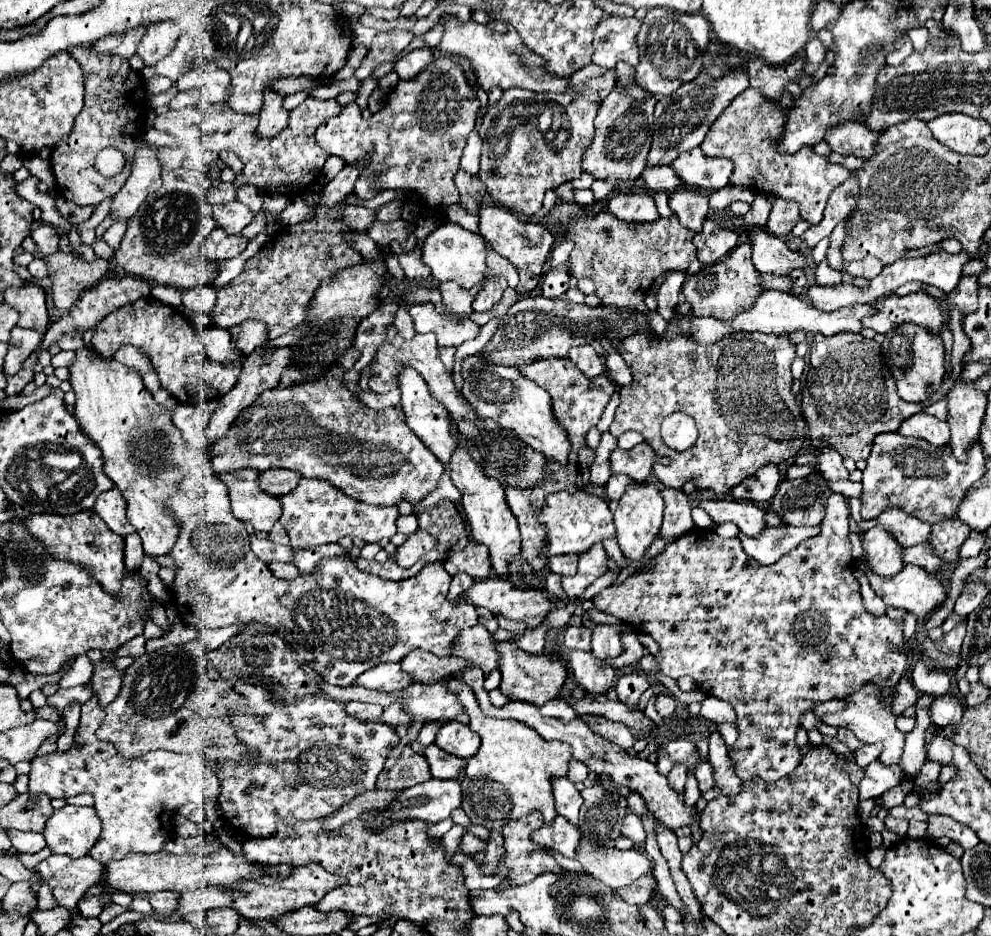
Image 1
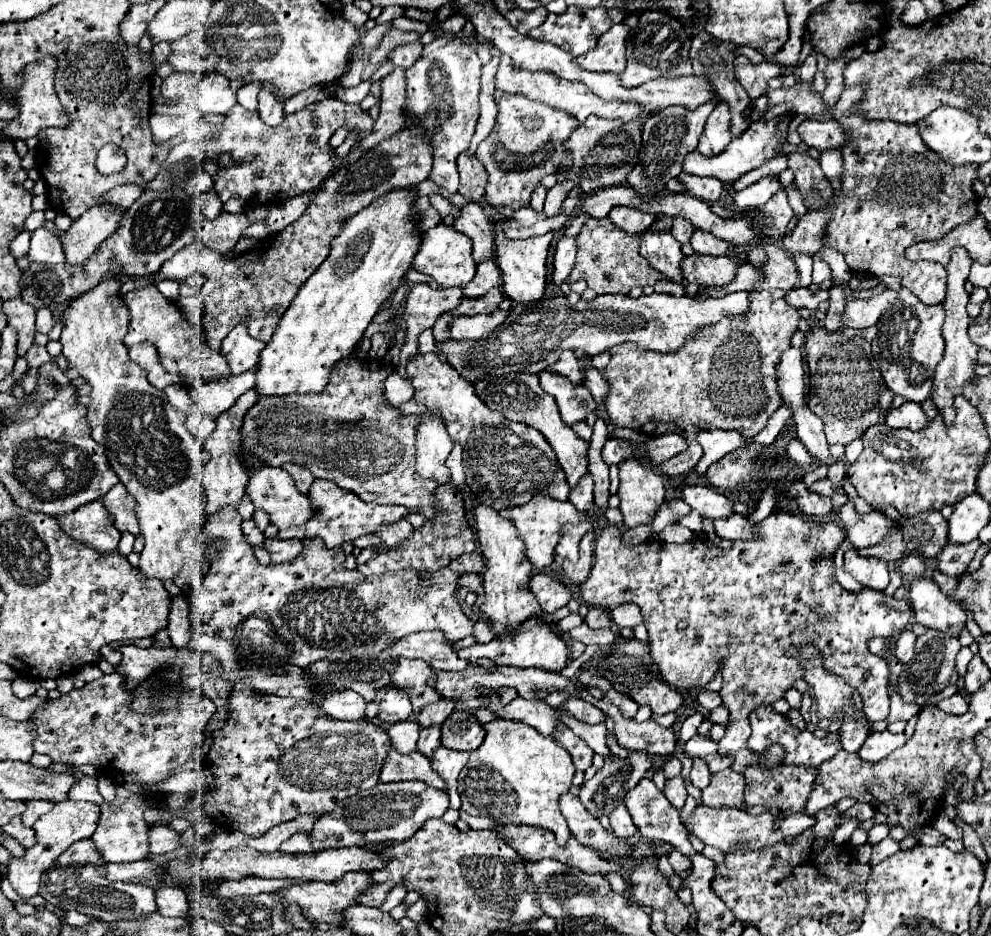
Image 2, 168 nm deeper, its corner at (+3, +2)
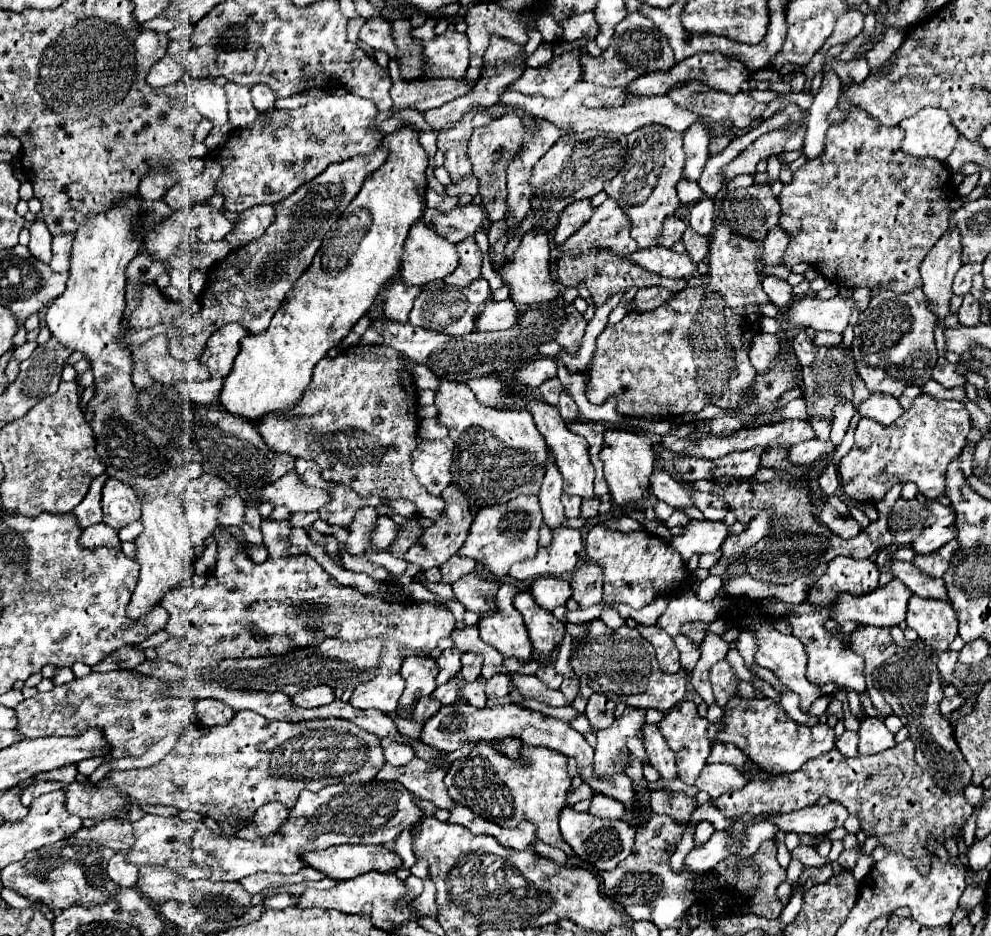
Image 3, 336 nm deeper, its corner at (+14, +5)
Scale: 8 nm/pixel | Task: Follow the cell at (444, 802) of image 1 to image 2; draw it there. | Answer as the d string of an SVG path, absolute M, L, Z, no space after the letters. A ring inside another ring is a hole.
M396 781L378 783L364 793L354 793L334 811L322 813L312 831L308 833L314 851L338 849L348 845L380 845L380 843L400 843L412 837L424 821L432 817L442 817L448 809L448 793L428 787L422 781Z

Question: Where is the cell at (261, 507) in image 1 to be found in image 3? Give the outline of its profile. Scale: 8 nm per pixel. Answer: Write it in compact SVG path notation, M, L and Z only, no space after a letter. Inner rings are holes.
M293 470L281 476L277 482L263 486L259 492L259 498L261 502L269 502L273 506L287 506L291 514L315 512L331 500L325 490L303 486Z

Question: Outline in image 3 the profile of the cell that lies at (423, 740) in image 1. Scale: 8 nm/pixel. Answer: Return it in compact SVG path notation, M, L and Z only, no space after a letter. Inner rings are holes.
M447 682L447 684L439 686L431 696L447 706L447 704L453 704L457 700L457 694L459 694L459 686L455 682Z

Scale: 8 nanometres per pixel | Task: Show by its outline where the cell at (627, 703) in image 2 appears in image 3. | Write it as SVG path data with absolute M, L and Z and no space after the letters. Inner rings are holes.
M595 692L587 702L585 714L595 728L605 728L615 722L615 704L607 696Z

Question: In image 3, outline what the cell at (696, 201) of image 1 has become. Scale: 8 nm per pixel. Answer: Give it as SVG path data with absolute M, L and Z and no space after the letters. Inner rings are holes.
M677 216L665 218L665 222L663 222L663 234L661 234L661 246L671 248L675 242L679 242L685 228L687 228L685 220L681 220Z

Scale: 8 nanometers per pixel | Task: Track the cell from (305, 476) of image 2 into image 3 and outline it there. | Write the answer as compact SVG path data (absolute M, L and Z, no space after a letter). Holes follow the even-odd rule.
M295 460L295 472L301 478L301 484L313 488L327 488L329 482L321 478L321 468L313 460Z

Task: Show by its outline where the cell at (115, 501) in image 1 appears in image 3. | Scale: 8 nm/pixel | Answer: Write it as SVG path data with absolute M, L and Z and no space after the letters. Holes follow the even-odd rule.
M109 478L103 486L103 522L115 530L133 524L141 516L141 502L131 486Z

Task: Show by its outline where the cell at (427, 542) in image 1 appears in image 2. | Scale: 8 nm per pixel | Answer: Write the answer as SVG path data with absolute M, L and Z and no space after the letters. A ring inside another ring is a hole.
M400 519L396 523L384 523L376 531L376 537L380 539L380 549L382 551L388 551L392 545L404 541L408 535L412 535L412 525L406 519Z

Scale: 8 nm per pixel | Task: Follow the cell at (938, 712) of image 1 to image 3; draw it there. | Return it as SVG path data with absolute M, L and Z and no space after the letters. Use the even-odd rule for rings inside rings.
M959 694L953 696L953 698L943 698L943 700L941 700L941 714L943 714L943 716L949 716L949 714L951 714L953 710L957 710L963 702L965 702L965 698L959 696Z

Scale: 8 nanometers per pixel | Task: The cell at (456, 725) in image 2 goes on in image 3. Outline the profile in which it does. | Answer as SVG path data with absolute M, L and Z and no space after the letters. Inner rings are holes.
M461 704L461 706L441 706L441 710L429 718L423 726L421 732L421 740L423 744L441 750L441 752L453 752L459 750L461 746L465 746L467 742L493 742L493 740L501 740L501 738L517 738L523 740L523 744L527 746L545 746L549 750L561 752L569 758L577 760L577 768L579 768L579 776L583 782L587 782L595 792L603 792L609 798L619 800L627 810L635 812L641 810L637 794L633 790L633 782L627 774L615 774L609 782L601 782L599 778L595 778L593 774L593 748L587 744L587 740L583 738L583 734L579 734L577 730L573 730L569 724L549 718L541 712L523 708L519 704L505 704L505 706L495 706L495 708L475 708L471 704Z

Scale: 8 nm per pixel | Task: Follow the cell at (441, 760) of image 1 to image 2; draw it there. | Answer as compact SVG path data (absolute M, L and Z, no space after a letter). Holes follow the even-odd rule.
M440 725L420 727L420 739L418 739L418 751L426 757L430 757L440 747Z

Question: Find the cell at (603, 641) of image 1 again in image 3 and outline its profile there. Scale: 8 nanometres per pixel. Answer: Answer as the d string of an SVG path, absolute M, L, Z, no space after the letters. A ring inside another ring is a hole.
M583 564L571 582L573 598L579 602L579 608L589 608L601 602L601 588L603 588L603 574L599 566Z

